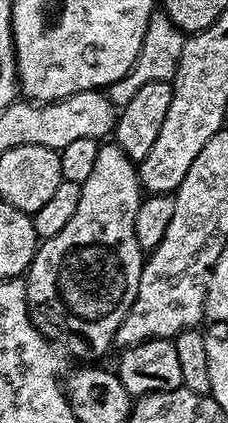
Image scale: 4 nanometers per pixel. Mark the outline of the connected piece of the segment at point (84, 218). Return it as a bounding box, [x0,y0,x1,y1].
[25,143,145,359]

